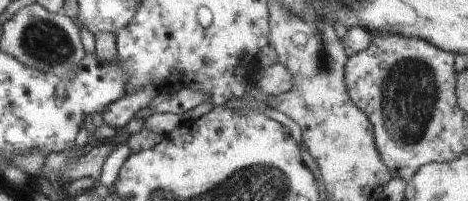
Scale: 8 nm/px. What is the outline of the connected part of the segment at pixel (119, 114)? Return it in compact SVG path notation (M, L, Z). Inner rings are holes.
M148 84L137 92L123 95L122 99L115 101L102 112L102 121L115 129L125 127L135 118L136 113L147 108L159 93L161 92L156 91L153 84Z

